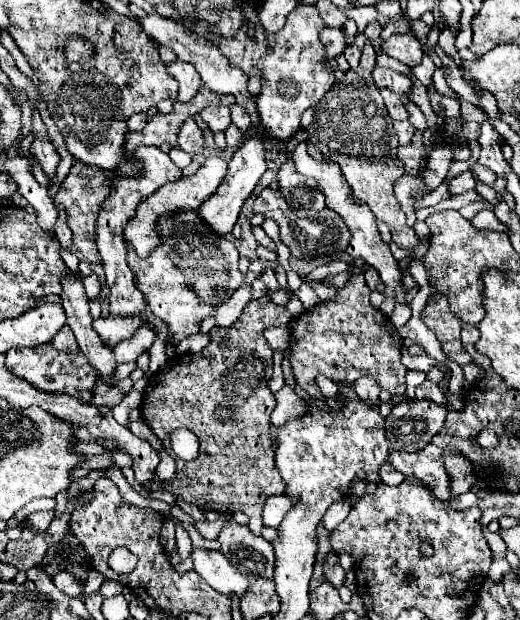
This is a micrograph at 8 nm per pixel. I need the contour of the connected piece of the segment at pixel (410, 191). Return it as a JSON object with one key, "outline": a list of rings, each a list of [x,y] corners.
{"outline":[[[403,174],[401,182],[397,182],[395,190],[397,190],[397,200],[401,202],[401,208],[407,214],[407,222],[409,222],[409,226],[413,226],[417,220],[415,202],[417,202],[417,198],[431,194],[431,190],[425,186],[425,178],[421,174]]]}

